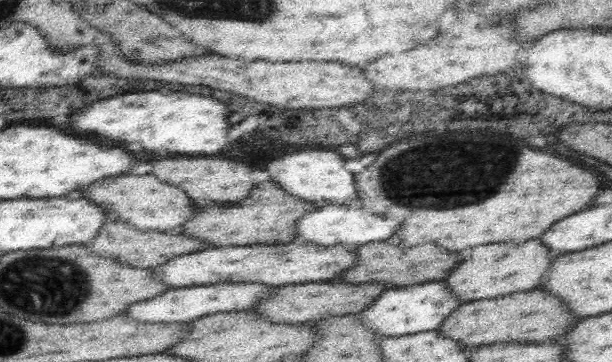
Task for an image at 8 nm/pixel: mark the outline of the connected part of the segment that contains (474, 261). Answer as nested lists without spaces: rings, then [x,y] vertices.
[[[530,239],[522,245],[514,243],[494,243],[484,247],[474,247],[470,257],[456,265],[444,283],[458,297],[458,302],[466,303],[481,299],[492,299],[516,291],[528,291],[542,283],[542,277],[548,273],[550,256],[546,259],[547,249],[538,239]]]

